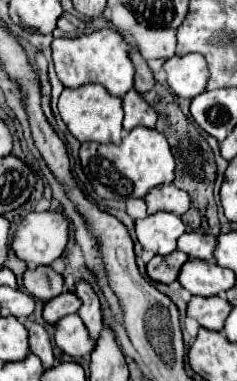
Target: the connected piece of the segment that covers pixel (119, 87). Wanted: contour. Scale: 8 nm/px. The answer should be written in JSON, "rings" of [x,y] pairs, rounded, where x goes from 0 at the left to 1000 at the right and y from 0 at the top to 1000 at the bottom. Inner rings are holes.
{"rings":[[[414,76],[354,87],[338,97],[228,102],[219,108],[219,160],[236,197],[270,228],[338,228],[363,218],[422,218],[456,244],[523,255],[557,234],[565,171],[540,150],[540,108],[489,76]]]}

